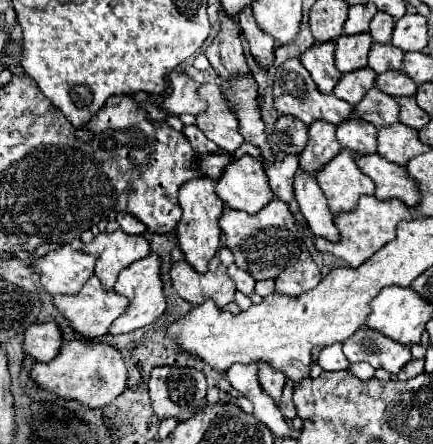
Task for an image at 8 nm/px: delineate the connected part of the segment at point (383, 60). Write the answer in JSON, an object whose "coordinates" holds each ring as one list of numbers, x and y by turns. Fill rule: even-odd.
{"coordinates":[[375,42,369,52,369,68,373,68,377,74,383,74,387,70,403,70,403,50,391,44]]}

